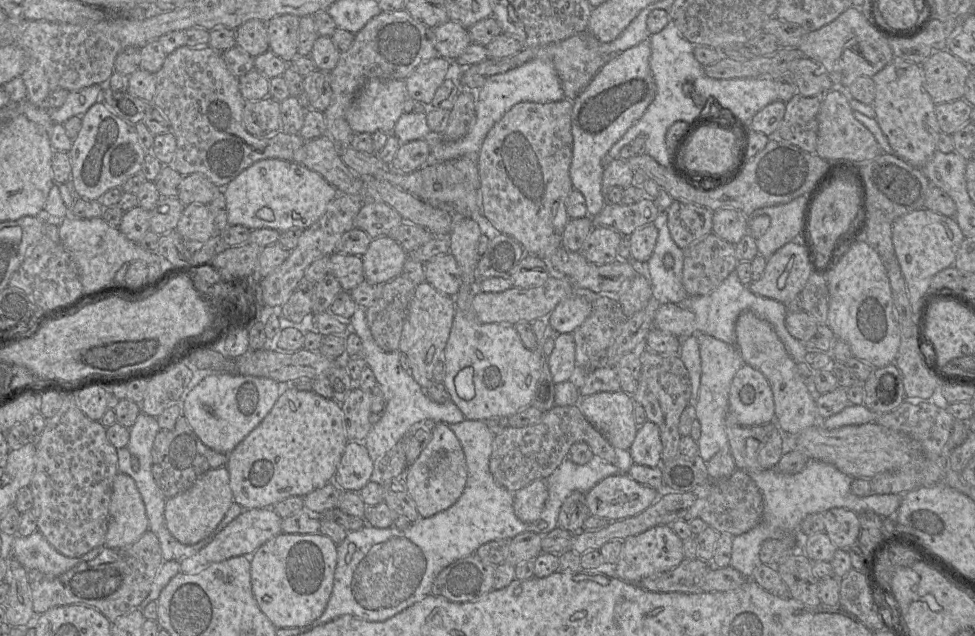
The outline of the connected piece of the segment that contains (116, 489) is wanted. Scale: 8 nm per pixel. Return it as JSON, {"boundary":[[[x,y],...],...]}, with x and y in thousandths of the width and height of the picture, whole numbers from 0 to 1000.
{"boundary":[[[121,742],[115,763],[107,858],[115,863],[131,860],[151,833],[153,818],[139,758],[131,745]]]}

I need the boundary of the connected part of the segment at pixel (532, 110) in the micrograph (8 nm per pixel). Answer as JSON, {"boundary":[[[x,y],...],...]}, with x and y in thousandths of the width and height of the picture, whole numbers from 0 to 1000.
{"boundary":[[[578,154],[562,162],[533,160],[507,197],[490,242],[493,335],[515,368],[531,379],[539,399],[564,404],[575,387],[578,360],[585,343],[582,313],[588,299],[585,259],[588,244],[588,159]]]}

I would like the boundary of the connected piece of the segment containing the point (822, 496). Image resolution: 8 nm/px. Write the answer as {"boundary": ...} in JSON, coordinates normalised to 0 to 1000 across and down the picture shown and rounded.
{"boundary":[[[831,723],[827,734],[815,745],[803,745],[795,737],[766,742],[783,778],[783,808],[779,821],[768,835],[753,843],[749,890],[764,907],[770,907],[782,887],[779,863],[785,849],[805,841],[816,841],[822,821],[831,808],[845,807],[853,799],[868,799],[878,807],[894,803],[904,813],[916,813],[926,777],[894,777],[887,781],[873,772],[875,752],[861,741],[856,733]]]}

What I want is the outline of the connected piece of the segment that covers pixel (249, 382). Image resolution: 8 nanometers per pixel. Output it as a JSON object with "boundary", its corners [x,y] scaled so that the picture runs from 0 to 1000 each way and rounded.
{"boundary":[[[218,586],[191,623],[188,653],[214,704],[235,714],[277,648],[289,618],[289,604],[273,593]]]}

